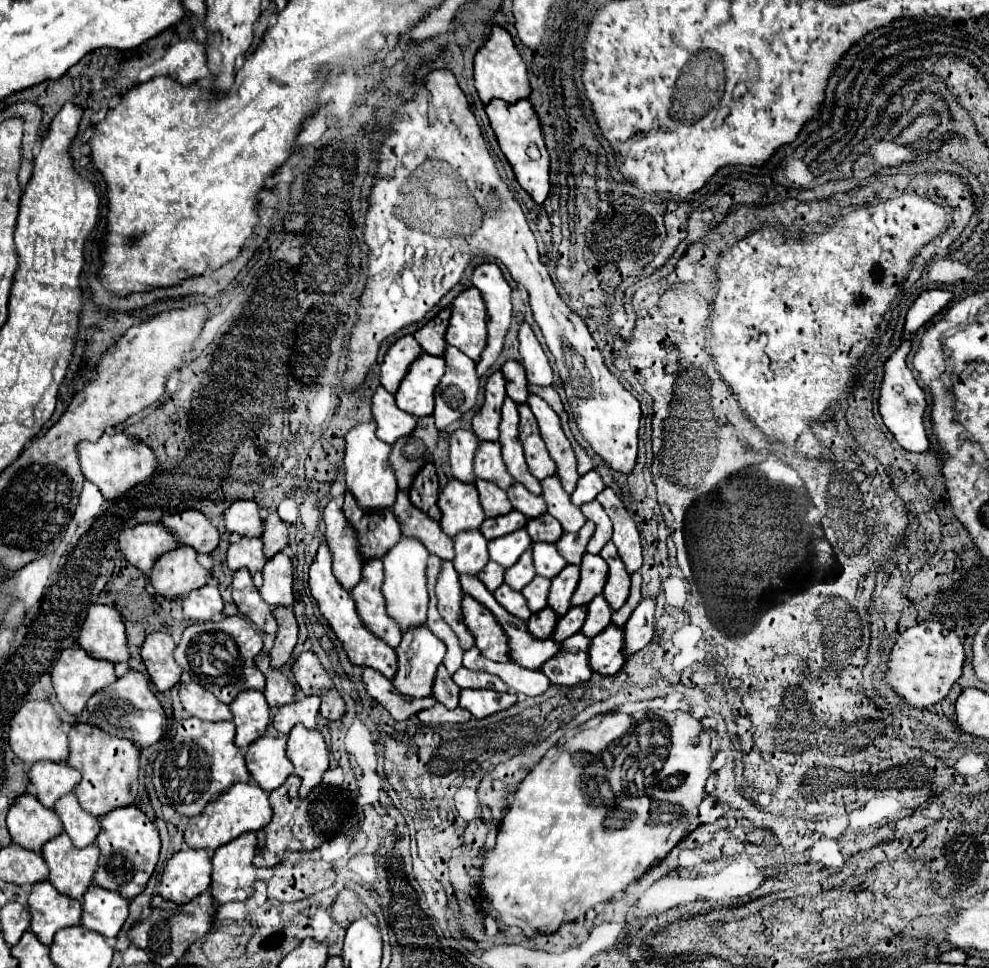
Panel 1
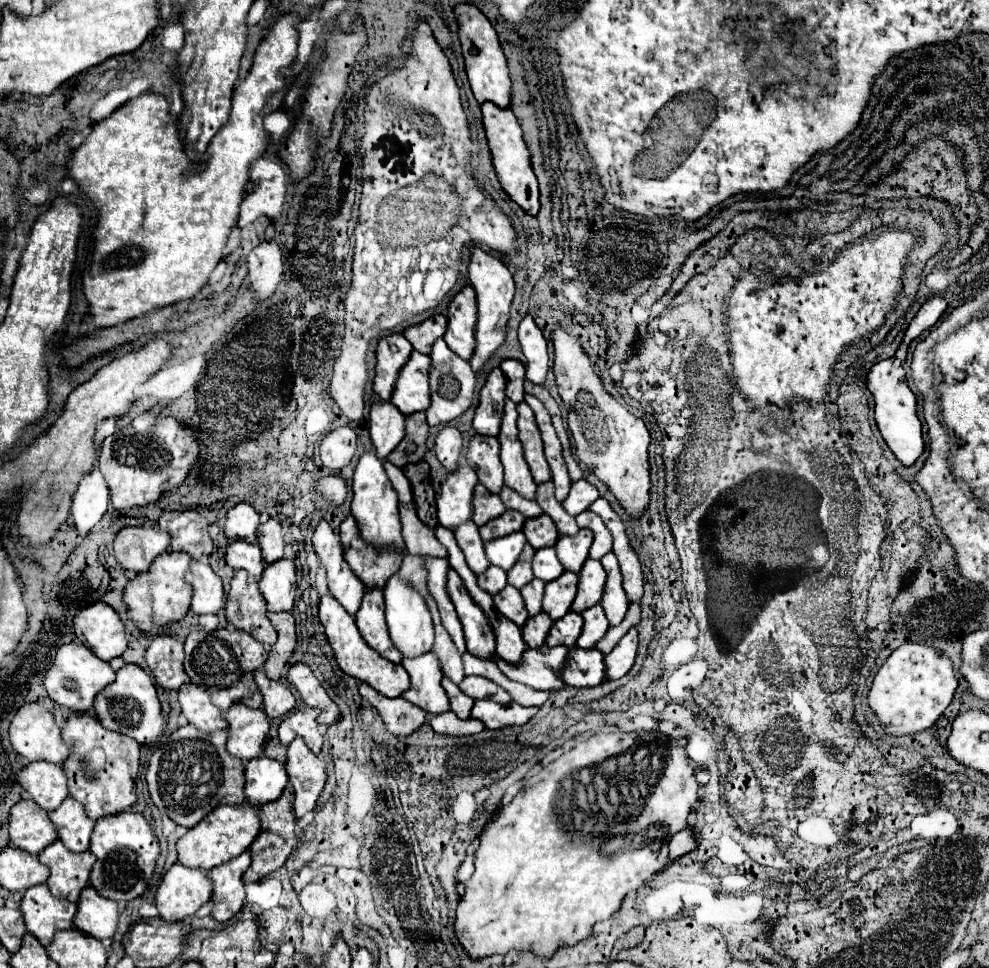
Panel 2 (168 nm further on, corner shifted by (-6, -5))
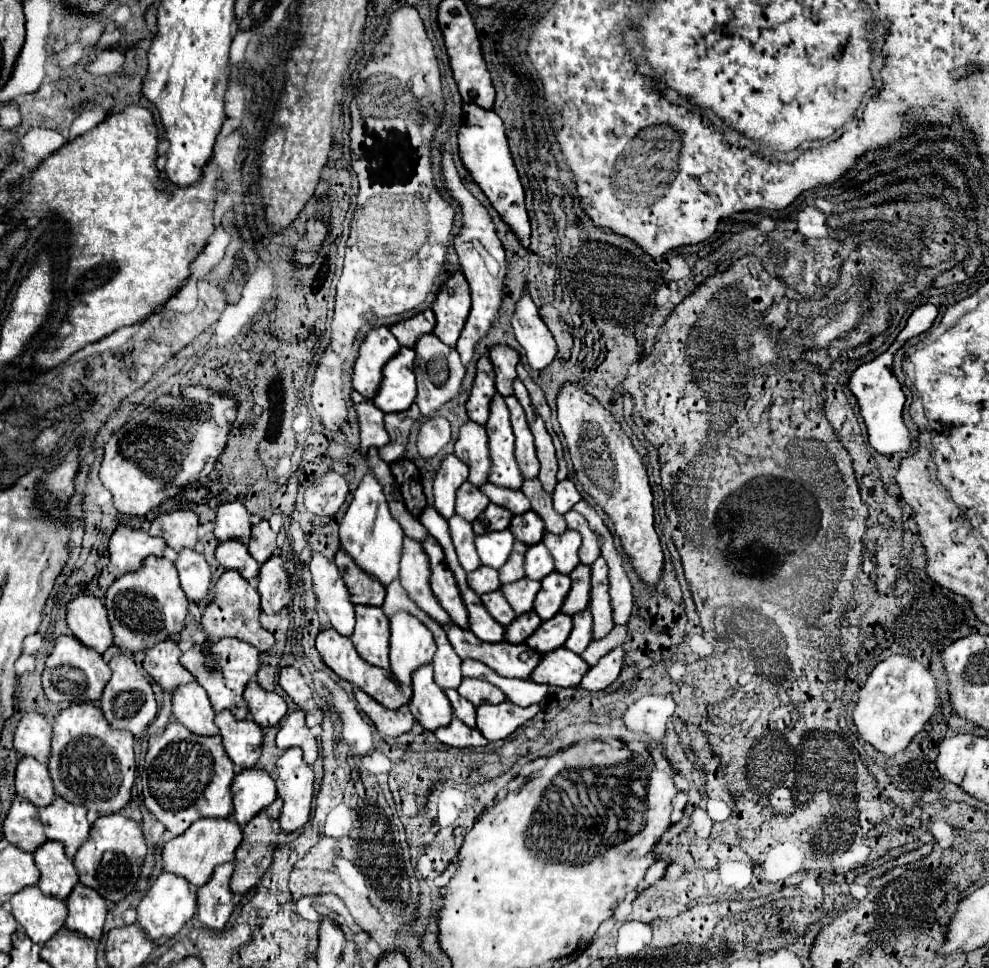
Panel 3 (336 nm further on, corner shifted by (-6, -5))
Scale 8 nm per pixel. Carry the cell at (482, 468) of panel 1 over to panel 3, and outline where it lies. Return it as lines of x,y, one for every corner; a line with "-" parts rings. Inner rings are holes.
467,422
461,426
459,438
455,442
455,456
469,466
469,482
475,486
483,486
491,472
491,456
487,448
487,432
485,426
475,422

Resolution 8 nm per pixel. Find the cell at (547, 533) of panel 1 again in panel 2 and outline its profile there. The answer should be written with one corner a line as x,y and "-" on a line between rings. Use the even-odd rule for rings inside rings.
541,514
537,518
527,518
521,530
527,538
527,542
539,550
545,546
553,546
555,540
559,538
559,532
555,528
555,524
551,524
551,518
547,514

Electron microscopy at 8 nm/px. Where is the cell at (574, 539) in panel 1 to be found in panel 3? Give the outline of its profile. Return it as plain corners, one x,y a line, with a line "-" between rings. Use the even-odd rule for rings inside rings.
567,530
559,536
545,534
543,544
549,548
549,552
555,558
555,570
561,574
569,574
579,564
579,548
581,548
581,536
579,532

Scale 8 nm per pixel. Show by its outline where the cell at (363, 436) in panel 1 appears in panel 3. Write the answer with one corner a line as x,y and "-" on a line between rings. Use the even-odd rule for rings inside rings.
367,470
363,480
359,482
353,500
339,524
341,548
371,576
375,576
381,584
391,584
399,576
399,560
403,554
403,528
391,516
387,498
383,494
383,486
375,480
375,474

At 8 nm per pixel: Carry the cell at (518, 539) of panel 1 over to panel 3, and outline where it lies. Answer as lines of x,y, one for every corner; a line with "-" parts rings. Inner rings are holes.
509,530
491,532
475,538
475,546
481,562
491,568
501,568
501,564
507,562
513,544
515,544
515,536

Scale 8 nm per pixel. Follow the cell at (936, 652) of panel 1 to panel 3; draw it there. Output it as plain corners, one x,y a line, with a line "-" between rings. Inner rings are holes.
893,654
879,662
869,674
853,710
853,722
867,742
871,742
879,752
893,756
901,752
917,732
923,730
929,718
937,712
939,704
937,678
931,670
909,656

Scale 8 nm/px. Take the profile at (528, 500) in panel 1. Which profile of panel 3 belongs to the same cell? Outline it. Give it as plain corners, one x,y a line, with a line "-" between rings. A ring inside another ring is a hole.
487,482
487,484
481,486
481,492
483,492
493,504
499,504
499,506
511,510
513,514
525,514
527,510
531,510
531,504
529,504
527,496
523,496
521,490
509,490
509,488
495,486
495,484

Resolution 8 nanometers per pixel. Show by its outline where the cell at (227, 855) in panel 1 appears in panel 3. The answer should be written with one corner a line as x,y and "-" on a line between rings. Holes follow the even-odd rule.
233,862
217,866
211,880
197,890
197,918
213,930
221,930
235,908
235,894
229,888
233,868

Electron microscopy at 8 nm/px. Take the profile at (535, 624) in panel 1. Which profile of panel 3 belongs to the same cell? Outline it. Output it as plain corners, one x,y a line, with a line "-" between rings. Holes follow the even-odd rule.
527,612
527,614
521,614
517,616
509,626
507,626
507,642
513,642
513,644
521,644
525,642
541,624
541,618
537,612

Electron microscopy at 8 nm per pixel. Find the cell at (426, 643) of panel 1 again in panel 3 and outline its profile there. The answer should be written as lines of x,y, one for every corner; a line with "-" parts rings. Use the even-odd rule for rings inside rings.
425,664
413,672
413,698
409,700
409,710
415,720
431,732
451,722
451,702
433,680
433,664

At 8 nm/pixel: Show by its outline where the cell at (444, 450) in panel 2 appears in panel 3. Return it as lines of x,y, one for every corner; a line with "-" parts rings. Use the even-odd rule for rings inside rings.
437,416
421,426
417,448
423,458
433,458
447,446
447,442
451,442
451,426
445,418

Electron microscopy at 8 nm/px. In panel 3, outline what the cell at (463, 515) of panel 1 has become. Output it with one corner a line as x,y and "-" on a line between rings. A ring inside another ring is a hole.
449,454
435,476
435,510
447,520
455,514
455,492
463,482
467,482
469,468
457,456

